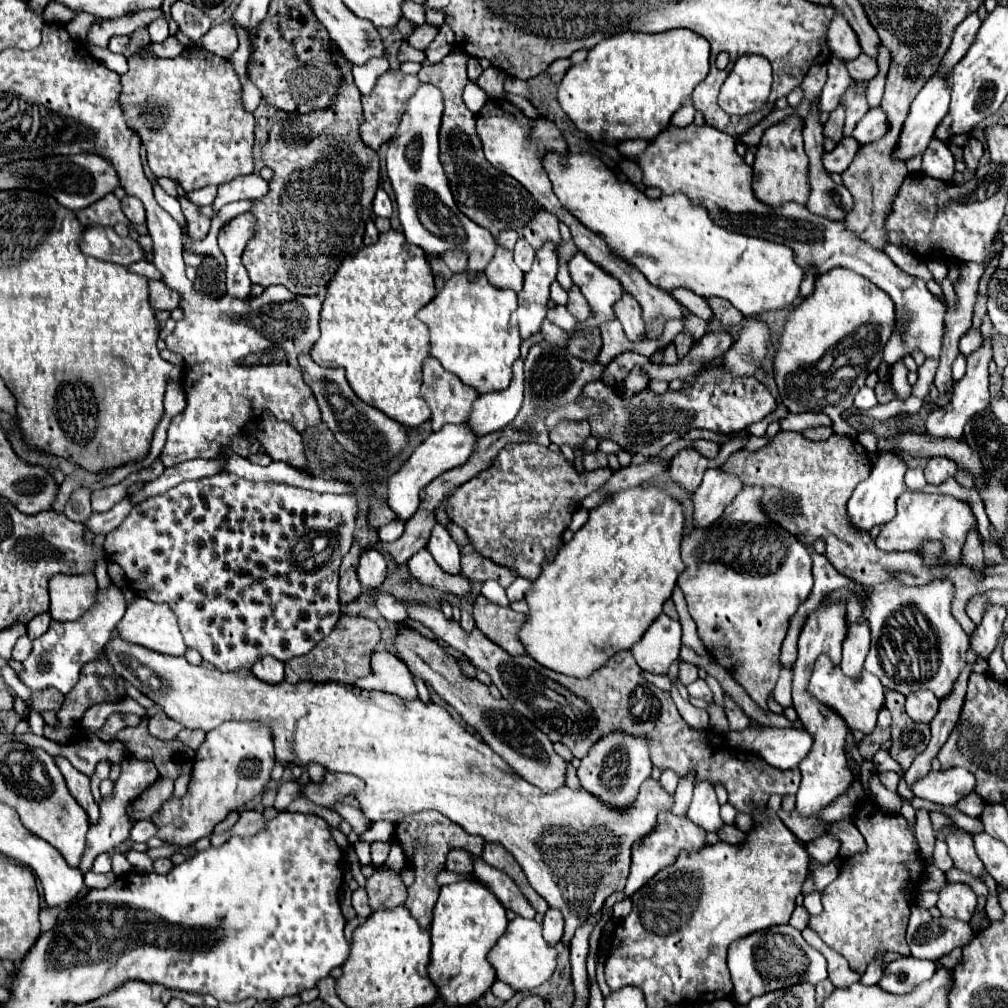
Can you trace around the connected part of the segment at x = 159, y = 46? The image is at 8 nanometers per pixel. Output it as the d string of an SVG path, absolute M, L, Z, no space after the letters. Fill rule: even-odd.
M169 36L162 43L150 43L143 48L143 53L147 54L149 51L158 57L174 58L181 54L185 49L176 37Z

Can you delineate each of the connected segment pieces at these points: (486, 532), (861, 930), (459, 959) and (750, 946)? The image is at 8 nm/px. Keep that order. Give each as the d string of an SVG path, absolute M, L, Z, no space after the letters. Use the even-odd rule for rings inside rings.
M512 443L496 459L500 461L448 497L446 511L468 533L478 553L534 581L542 573L542 563L556 557L562 533L580 501L608 481L614 471L604 467L580 477L562 453L552 453L536 443Z
M866 799L856 805L854 817L868 849L866 853L852 855L840 867L840 875L822 893L822 913L812 915L808 927L814 929L830 949L840 953L850 963L850 969L862 975L878 951L910 955L904 939L910 899L904 897L902 887L918 885L926 873L926 863L902 815L884 813Z
M474 875L464 877L466 879L460 883L444 885L440 889L430 927L432 955L428 973L436 983L440 997L448 1005L470 1005L490 989L496 979L496 971L488 961L488 953L508 927L506 909L500 905L496 895L492 895L492 891L488 891L488 887Z
M774 925L768 931L756 931L736 943L728 951L728 969L734 983L736 999L746 1005L750 999L766 995L770 991L788 989L800 983L818 985L820 981L828 979L826 959L820 951L812 949L800 935L798 929L792 925ZM774 935L790 935L790 949L776 949Z

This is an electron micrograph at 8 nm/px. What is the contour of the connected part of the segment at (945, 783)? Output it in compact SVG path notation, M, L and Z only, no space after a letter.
M954 767L948 771L930 771L924 779L916 781L912 793L920 799L942 803L942 805L956 805L962 797L974 791L976 777L962 767Z

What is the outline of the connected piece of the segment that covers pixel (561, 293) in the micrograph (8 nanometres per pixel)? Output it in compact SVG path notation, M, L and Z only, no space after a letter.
M554 281L552 285L550 286L550 298L557 305L567 305L568 303L568 294L561 287L558 281Z

